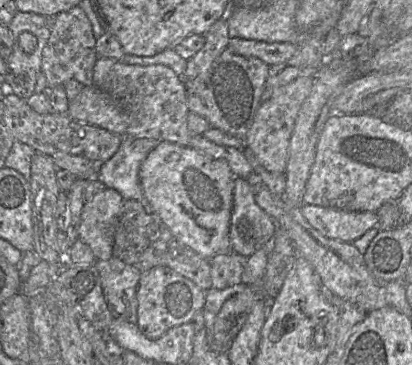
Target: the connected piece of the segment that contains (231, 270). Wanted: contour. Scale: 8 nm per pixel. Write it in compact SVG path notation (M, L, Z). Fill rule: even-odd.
M235 254L216 255L210 260L212 288L225 289L242 282L244 258Z

